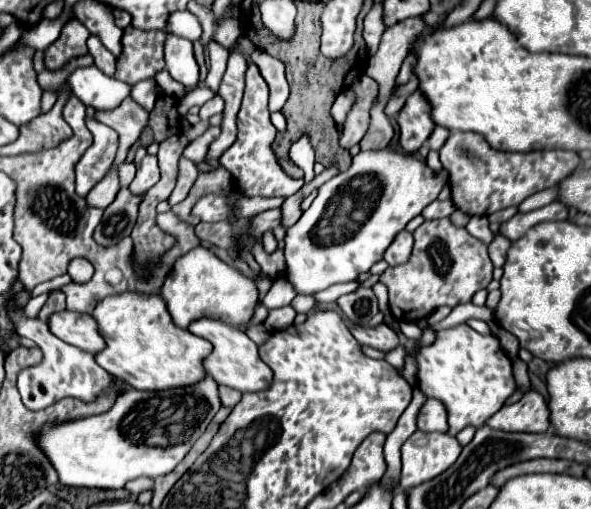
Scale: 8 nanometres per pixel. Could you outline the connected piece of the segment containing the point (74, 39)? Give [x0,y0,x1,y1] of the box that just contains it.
[45,19,91,71]

